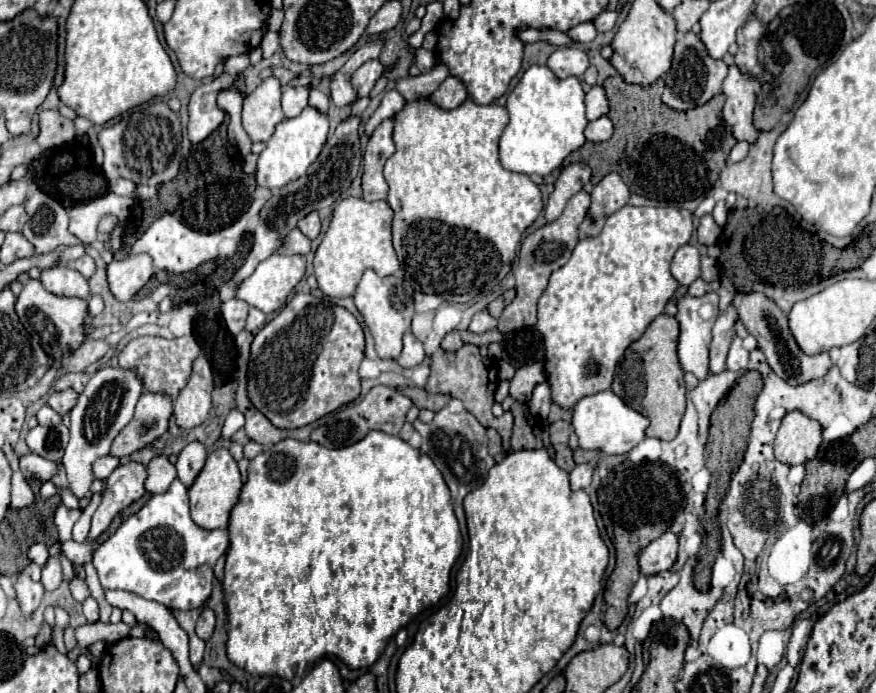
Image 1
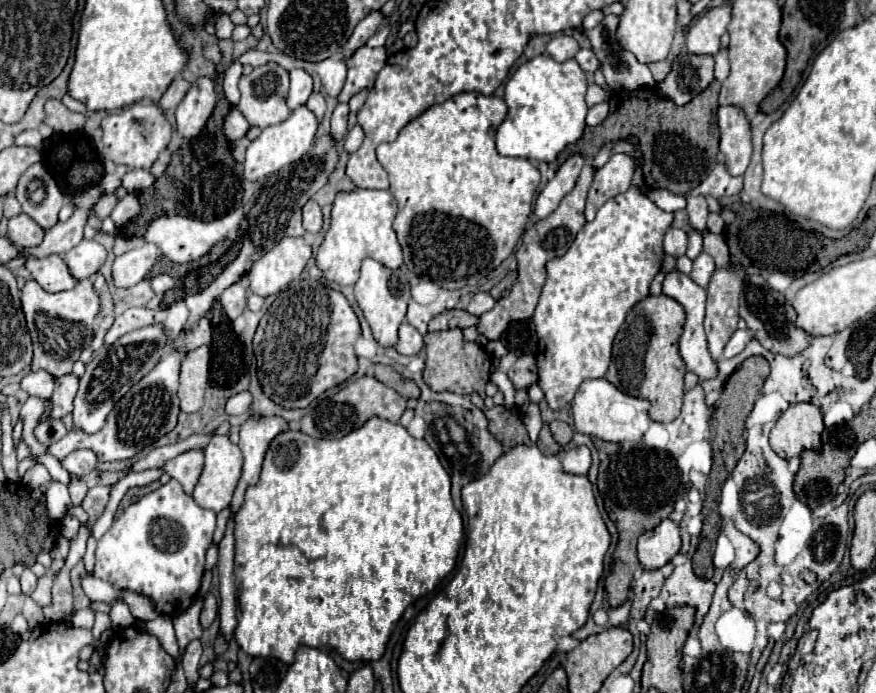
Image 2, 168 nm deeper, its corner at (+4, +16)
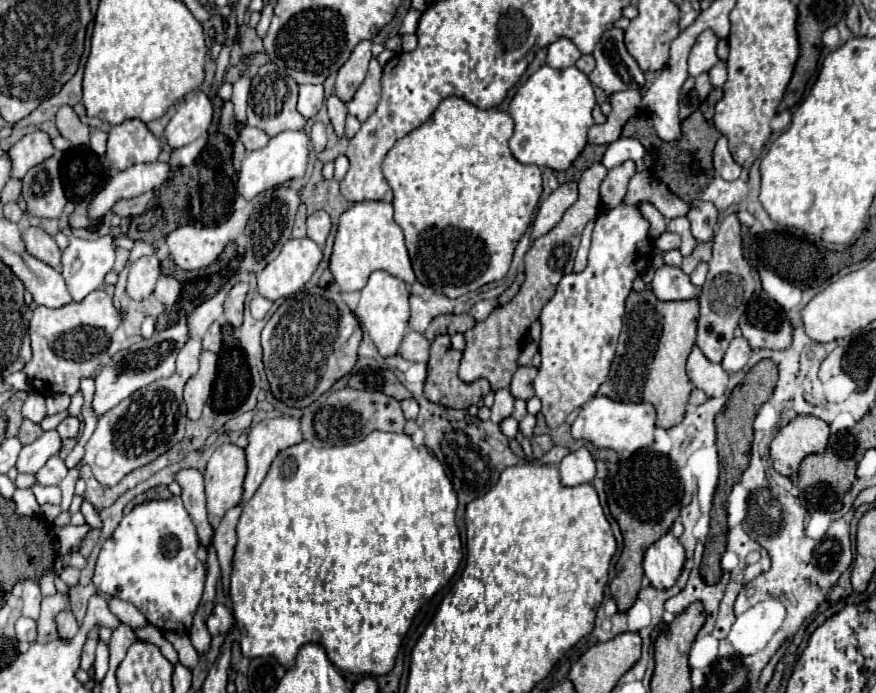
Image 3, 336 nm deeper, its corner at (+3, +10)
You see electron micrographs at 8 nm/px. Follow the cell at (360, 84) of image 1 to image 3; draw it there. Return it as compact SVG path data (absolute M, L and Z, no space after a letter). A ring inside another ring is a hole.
M372 58L364 84L358 88L354 100L348 102L348 114L356 116L360 122L366 122L380 102L380 76L382 66L376 58Z

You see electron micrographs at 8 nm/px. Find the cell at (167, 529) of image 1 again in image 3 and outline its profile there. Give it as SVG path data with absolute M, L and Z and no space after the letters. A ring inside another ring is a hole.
M182 498L150 500L134 506L100 550L94 584L100 592L134 604L162 632L186 634L202 600L204 564L196 558L200 542Z

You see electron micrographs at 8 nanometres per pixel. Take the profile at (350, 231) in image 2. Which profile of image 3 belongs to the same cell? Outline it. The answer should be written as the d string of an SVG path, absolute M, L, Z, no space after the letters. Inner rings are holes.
M358 202L350 206L338 222L338 232L334 240L334 252L330 258L330 272L340 288L340 292L362 290L372 272L384 270L406 284L414 284L416 276L404 246L404 234L392 218L392 204L388 202Z

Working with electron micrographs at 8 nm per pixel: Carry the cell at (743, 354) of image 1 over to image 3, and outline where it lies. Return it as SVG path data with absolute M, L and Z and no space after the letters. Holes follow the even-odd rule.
M742 336L734 338L730 348L728 348L728 352L726 352L726 356L724 356L724 360L722 360L722 368L728 374L738 372L740 368L744 368L748 364L748 360L750 360L750 354L752 354L752 348L750 350L748 348L750 346L748 346L748 342Z

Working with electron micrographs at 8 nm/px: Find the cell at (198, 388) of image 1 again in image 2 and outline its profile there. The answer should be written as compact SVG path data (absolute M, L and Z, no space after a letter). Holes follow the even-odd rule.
M199 346L191 350L181 362L179 400L183 412L197 412L203 406L205 390L209 386L210 348Z

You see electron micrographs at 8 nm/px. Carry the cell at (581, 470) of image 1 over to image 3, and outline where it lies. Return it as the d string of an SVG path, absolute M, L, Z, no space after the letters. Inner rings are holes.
M586 448L570 452L560 462L560 476L564 486L578 486L584 482L592 482L596 476L596 462Z

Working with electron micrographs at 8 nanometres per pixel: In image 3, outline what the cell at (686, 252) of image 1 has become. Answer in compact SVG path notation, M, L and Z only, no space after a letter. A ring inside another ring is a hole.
M662 234L656 242L656 246L662 250L662 252L668 252L672 248L680 248L680 236L678 234Z

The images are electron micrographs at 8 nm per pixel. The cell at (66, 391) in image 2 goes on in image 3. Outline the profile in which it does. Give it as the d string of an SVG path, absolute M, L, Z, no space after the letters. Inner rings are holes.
M66 418L60 422L60 426L56 428L58 434L62 438L78 438L80 434L80 420L78 418Z

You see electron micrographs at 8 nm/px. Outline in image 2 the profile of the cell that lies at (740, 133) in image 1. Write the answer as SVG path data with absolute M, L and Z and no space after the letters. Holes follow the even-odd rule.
M721 106L717 122L721 130L721 152L727 158L727 172L731 176L741 176L753 154L749 118L739 106Z

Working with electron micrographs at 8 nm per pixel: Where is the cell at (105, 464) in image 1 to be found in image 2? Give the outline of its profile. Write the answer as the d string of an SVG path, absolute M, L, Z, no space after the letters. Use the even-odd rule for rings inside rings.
M75 450L75 452L71 452L61 464L63 464L63 468L65 468L67 472L71 472L73 476L83 478L85 474L89 474L89 472L95 468L97 456L95 456L95 452L91 452L91 450Z

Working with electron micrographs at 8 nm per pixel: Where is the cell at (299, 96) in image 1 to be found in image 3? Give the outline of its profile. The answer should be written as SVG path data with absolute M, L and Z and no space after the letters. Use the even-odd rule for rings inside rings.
M304 84L300 86L300 96L298 96L298 112L306 118L314 118L318 114L318 110L324 104L324 88L322 84L312 86L312 84Z

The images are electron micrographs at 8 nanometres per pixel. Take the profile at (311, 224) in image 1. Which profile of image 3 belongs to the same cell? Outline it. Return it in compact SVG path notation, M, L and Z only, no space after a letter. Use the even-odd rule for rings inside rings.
M318 210L312 216L308 216L308 238L312 238L320 248L324 248L330 228L332 228L330 216L324 210Z

